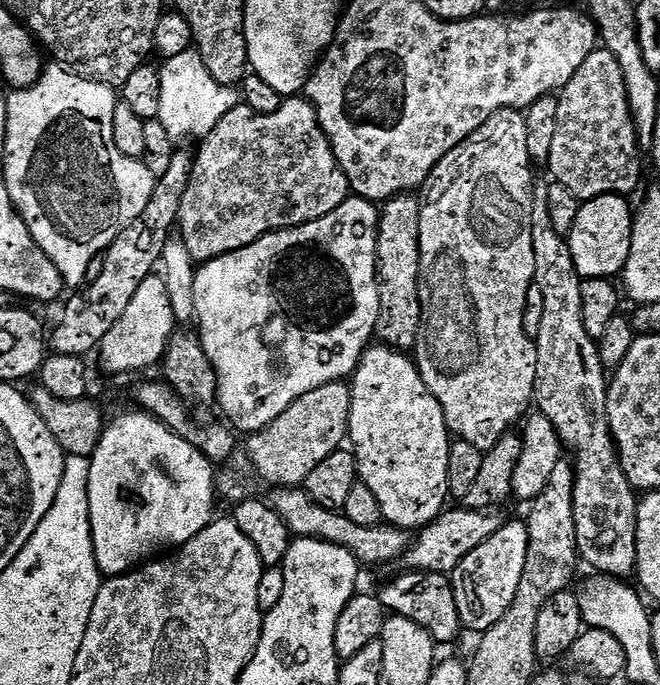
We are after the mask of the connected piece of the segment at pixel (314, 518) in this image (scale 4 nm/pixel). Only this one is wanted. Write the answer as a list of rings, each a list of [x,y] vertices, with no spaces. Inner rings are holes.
[[[303,487],[271,489],[272,497],[270,503],[273,510],[286,522],[289,533],[296,538],[314,538],[315,540],[325,540],[331,544],[342,546],[354,554],[354,558],[359,560],[361,565],[368,564],[388,564],[391,560],[399,561],[404,552],[408,549],[410,536],[403,528],[385,526],[383,523],[378,526],[357,526],[355,522],[350,522],[350,518],[344,516],[343,511],[335,512],[326,510],[310,498]]]

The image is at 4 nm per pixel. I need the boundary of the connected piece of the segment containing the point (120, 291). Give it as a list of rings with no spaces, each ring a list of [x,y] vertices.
[[[191,151],[174,152],[170,170],[157,179],[146,210],[142,210],[133,224],[125,224],[122,234],[118,234],[118,238],[114,238],[114,242],[102,254],[100,273],[97,276],[95,273],[83,287],[71,293],[72,297],[69,295],[63,301],[64,313],[60,321],[50,328],[50,348],[53,353],[81,358],[87,357],[87,352],[95,353],[102,338],[110,332],[110,326],[114,326],[114,322],[126,314],[126,306],[130,306],[134,294],[138,294],[138,286],[142,286],[142,282],[146,282],[146,278],[157,271],[163,247],[170,233],[177,227],[182,194],[186,194],[186,186],[192,177],[193,159]]]

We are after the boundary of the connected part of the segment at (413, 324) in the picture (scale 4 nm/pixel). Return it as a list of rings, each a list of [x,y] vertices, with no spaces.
[[[401,194],[383,201],[376,227],[376,281],[380,317],[375,339],[397,352],[411,353],[420,333],[420,205],[415,195]]]

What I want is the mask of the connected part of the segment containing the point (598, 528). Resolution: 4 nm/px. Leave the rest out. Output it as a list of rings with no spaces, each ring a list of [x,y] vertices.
[[[537,181],[533,185],[532,192],[532,212],[531,212],[531,241],[534,242],[534,262],[535,262],[535,278],[533,283],[537,285],[542,291],[542,299],[544,299],[544,310],[542,312],[542,319],[540,321],[540,328],[535,338],[536,341],[536,355],[537,355],[537,367],[535,370],[535,390],[533,392],[533,401],[537,411],[546,417],[546,419],[552,423],[555,433],[560,439],[563,447],[568,450],[574,450],[577,458],[574,459],[573,468],[575,470],[575,482],[574,482],[574,524],[575,524],[575,538],[576,547],[579,557],[586,563],[590,564],[593,571],[603,575],[610,575],[617,578],[626,578],[635,571],[637,560],[637,536],[636,536],[636,505],[638,498],[635,489],[632,487],[628,480],[628,476],[621,468],[619,462],[619,453],[616,450],[615,441],[612,439],[612,432],[609,430],[607,421],[607,406],[608,406],[608,376],[606,369],[601,362],[601,358],[598,355],[599,345],[590,338],[586,332],[585,324],[582,322],[582,290],[581,282],[582,277],[577,272],[577,268],[574,266],[573,255],[570,254],[567,239],[555,232],[552,224],[551,214],[549,212],[548,194],[549,183],[547,181]]]

